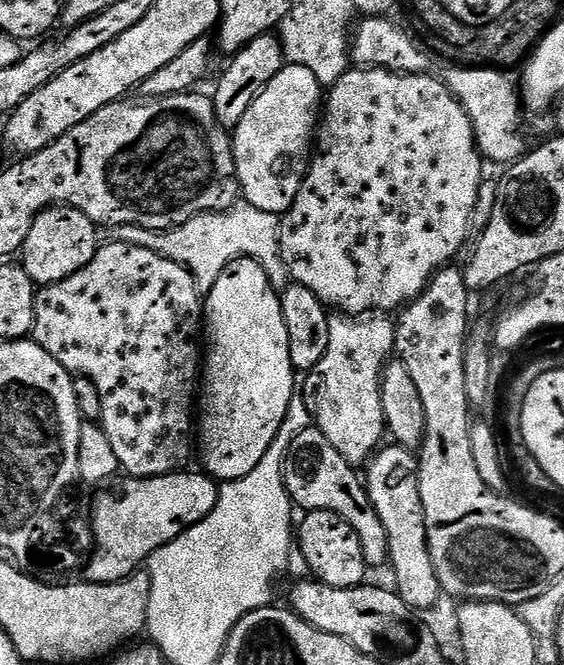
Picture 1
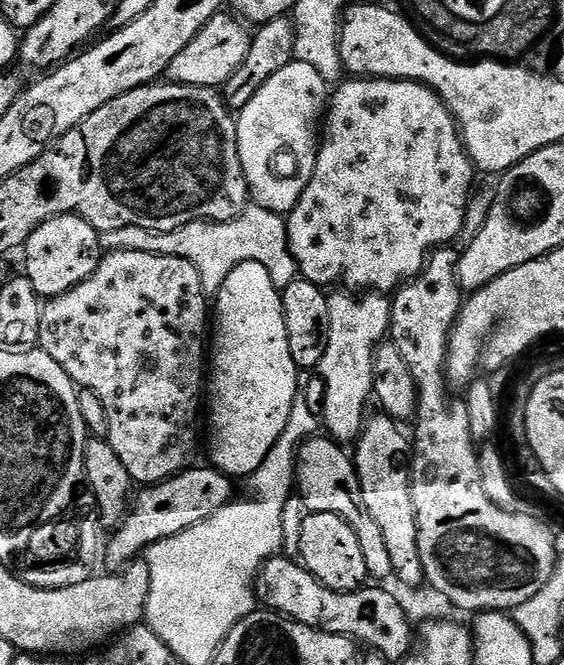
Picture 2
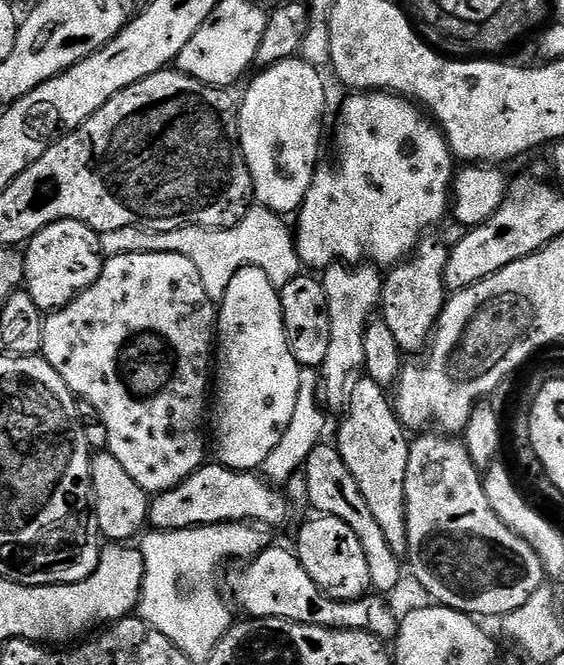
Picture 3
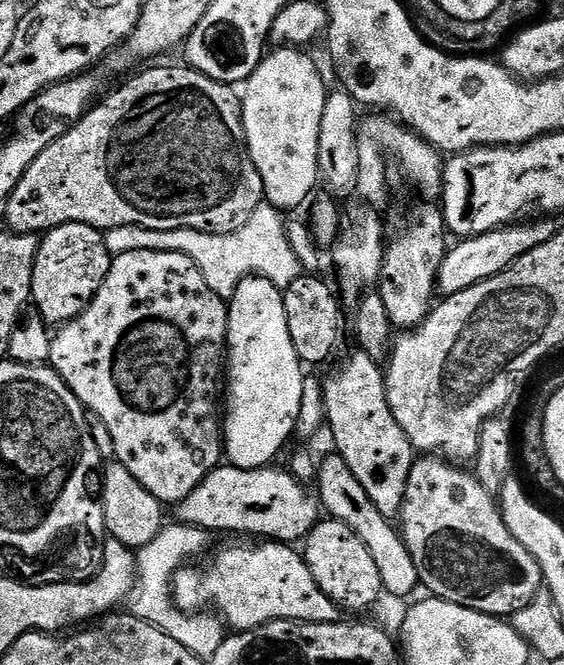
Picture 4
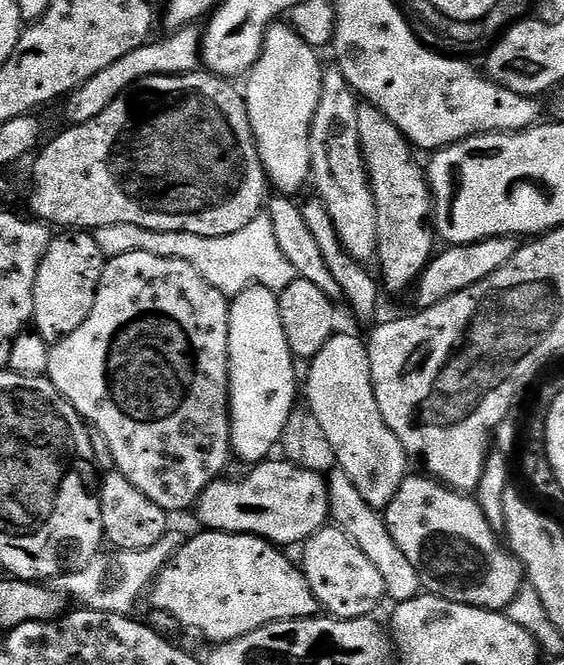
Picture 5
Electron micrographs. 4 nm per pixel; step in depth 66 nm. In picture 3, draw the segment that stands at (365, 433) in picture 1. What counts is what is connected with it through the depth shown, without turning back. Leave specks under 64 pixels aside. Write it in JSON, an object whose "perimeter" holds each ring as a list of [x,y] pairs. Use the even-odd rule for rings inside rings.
{"perimeter":[[[337,262],[322,272],[322,283],[326,290],[326,307],[330,309],[330,347],[326,362],[319,368],[323,391],[328,391],[329,409],[345,407],[350,395],[350,382],[361,375],[366,358],[362,347],[366,339],[369,322],[377,315],[384,276],[372,266],[349,266]]]}

